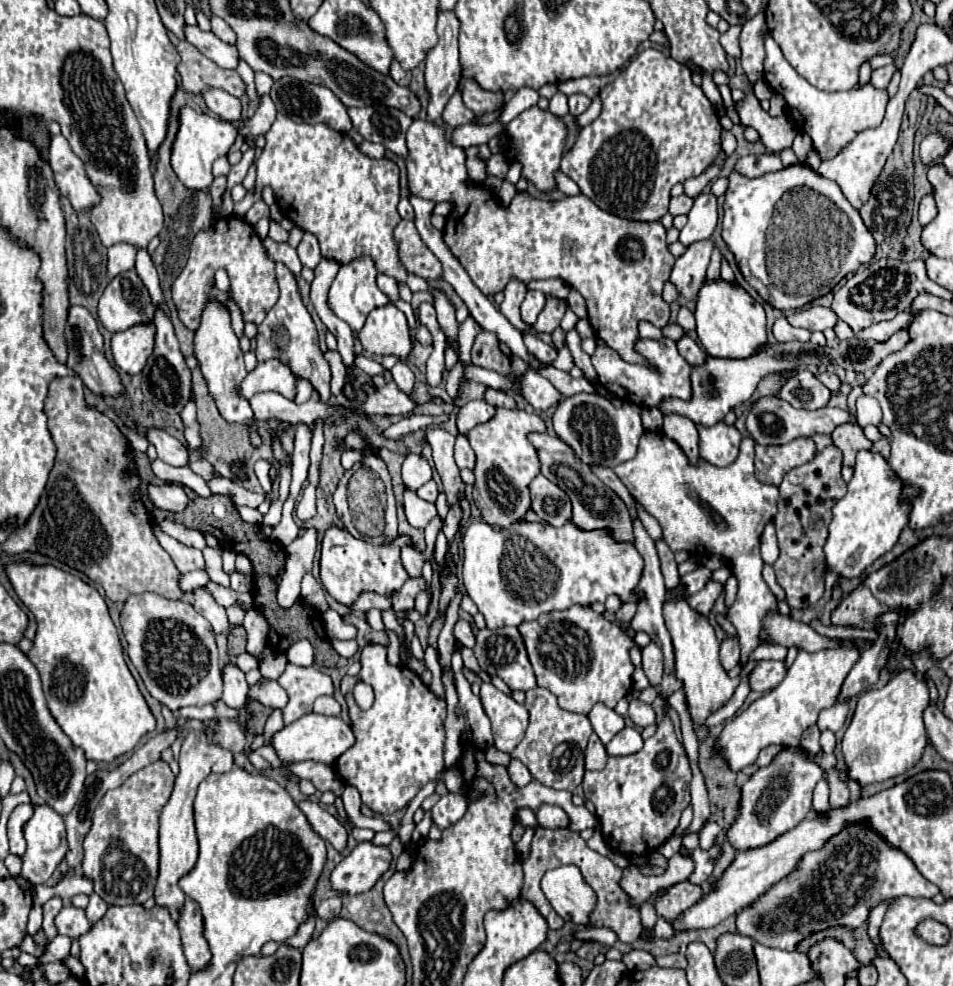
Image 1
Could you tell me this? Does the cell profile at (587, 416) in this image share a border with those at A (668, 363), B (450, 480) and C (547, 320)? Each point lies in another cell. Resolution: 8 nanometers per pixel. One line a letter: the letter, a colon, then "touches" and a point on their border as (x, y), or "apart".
A: touches (632, 403)
B: apart
C: apart

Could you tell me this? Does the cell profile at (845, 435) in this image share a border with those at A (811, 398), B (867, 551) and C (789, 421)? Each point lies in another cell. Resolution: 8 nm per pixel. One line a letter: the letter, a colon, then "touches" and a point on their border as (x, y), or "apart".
A: apart
B: touches (857, 453)
C: touches (842, 424)

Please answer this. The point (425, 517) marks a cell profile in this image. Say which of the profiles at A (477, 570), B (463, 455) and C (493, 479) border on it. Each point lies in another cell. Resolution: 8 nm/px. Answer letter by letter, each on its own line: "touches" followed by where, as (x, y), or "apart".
A: apart
B: apart
C: apart

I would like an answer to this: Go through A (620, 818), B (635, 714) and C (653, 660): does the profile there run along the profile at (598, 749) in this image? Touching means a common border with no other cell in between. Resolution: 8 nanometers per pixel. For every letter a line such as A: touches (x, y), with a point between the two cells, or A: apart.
A: touches (601, 769)
B: apart
C: apart

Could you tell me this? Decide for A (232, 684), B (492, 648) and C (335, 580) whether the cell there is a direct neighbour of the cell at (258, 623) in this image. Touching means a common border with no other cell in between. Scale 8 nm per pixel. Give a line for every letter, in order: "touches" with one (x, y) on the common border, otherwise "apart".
A: apart
B: apart
C: apart

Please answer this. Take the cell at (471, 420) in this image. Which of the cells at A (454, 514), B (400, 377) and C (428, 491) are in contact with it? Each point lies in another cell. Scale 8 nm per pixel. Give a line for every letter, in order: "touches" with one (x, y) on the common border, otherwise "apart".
A: apart
B: apart
C: apart

